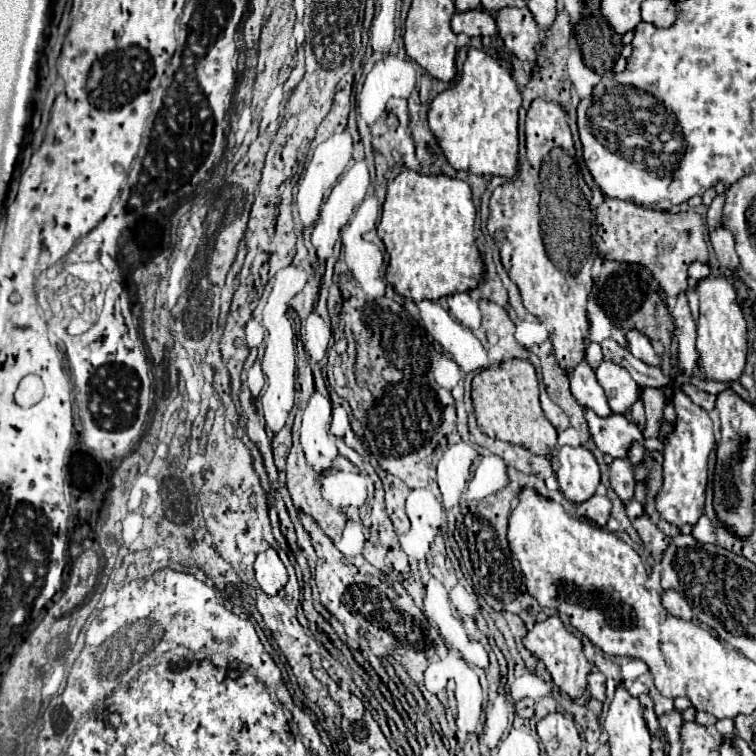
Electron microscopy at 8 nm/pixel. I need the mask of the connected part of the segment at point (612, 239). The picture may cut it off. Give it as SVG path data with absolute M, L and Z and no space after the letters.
M604 196L596 208L596 246L604 260L640 264L660 284L666 296L678 296L688 290L688 264L708 264L708 244L704 240L704 220L692 212L656 212L632 202Z

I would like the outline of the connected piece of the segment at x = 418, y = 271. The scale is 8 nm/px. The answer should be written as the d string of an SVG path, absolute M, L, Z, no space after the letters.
M412 170L400 172L388 184L386 200L382 204L382 218L378 224L378 236L386 244L390 256L386 280L400 296L410 298L416 304L422 300L438 300L456 292L474 290L484 280L484 258L474 244L474 218L476 208L466 182L448 176L424 176Z

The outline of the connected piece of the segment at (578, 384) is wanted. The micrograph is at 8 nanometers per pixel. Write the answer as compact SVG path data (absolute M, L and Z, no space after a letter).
M584 360L580 362L574 372L570 374L570 390L572 396L588 410L594 410L598 416L610 416L612 410L608 406L608 398L604 394L604 388L598 384L594 370Z

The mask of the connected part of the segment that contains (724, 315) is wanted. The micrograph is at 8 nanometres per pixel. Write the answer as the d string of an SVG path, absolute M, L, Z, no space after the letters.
M710 276L698 284L700 316L698 316L698 340L702 368L708 380L714 382L736 382L746 366L748 340L746 340L746 318L742 308L736 304L734 286L726 278Z

